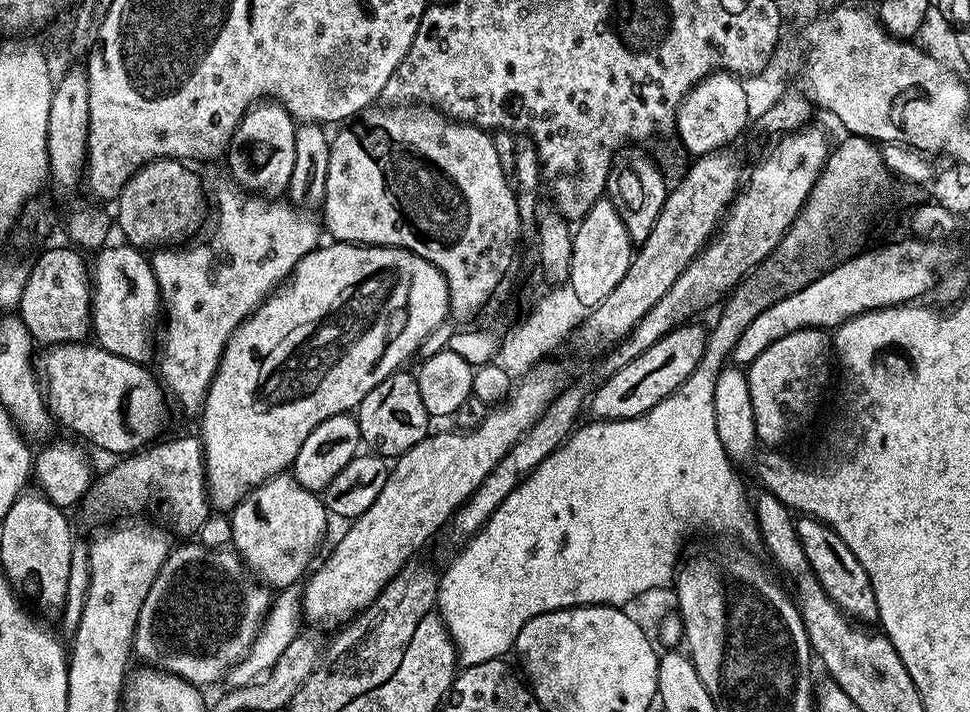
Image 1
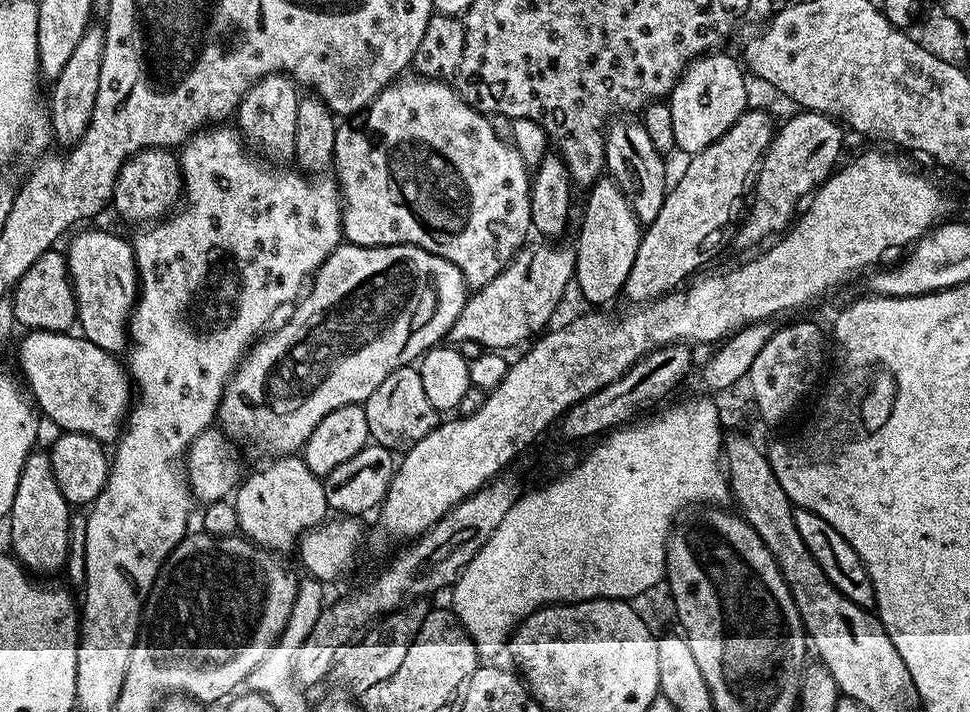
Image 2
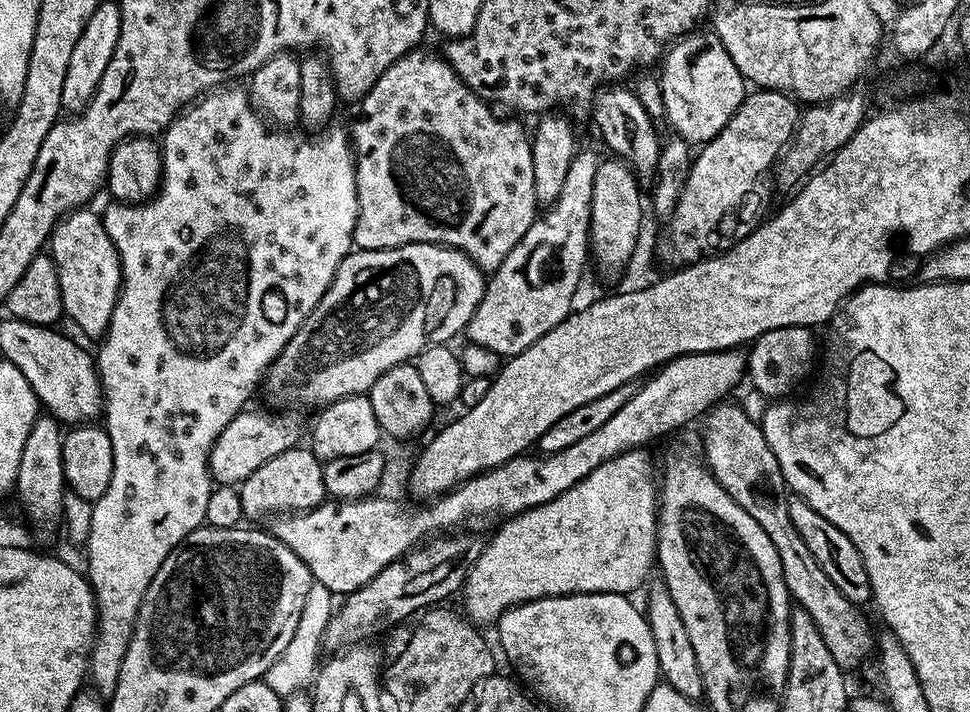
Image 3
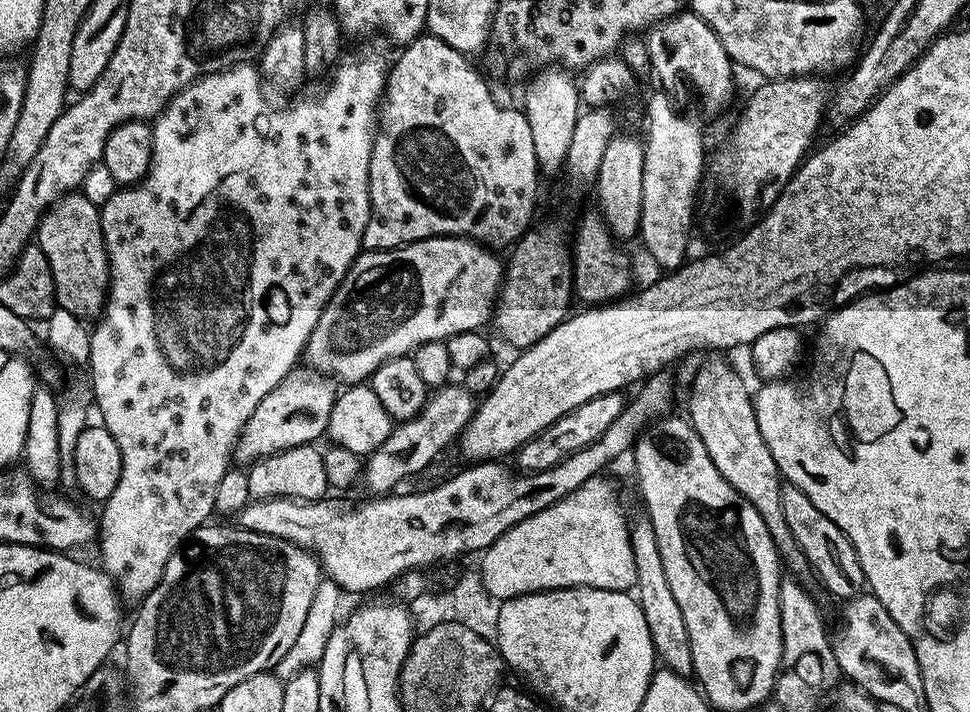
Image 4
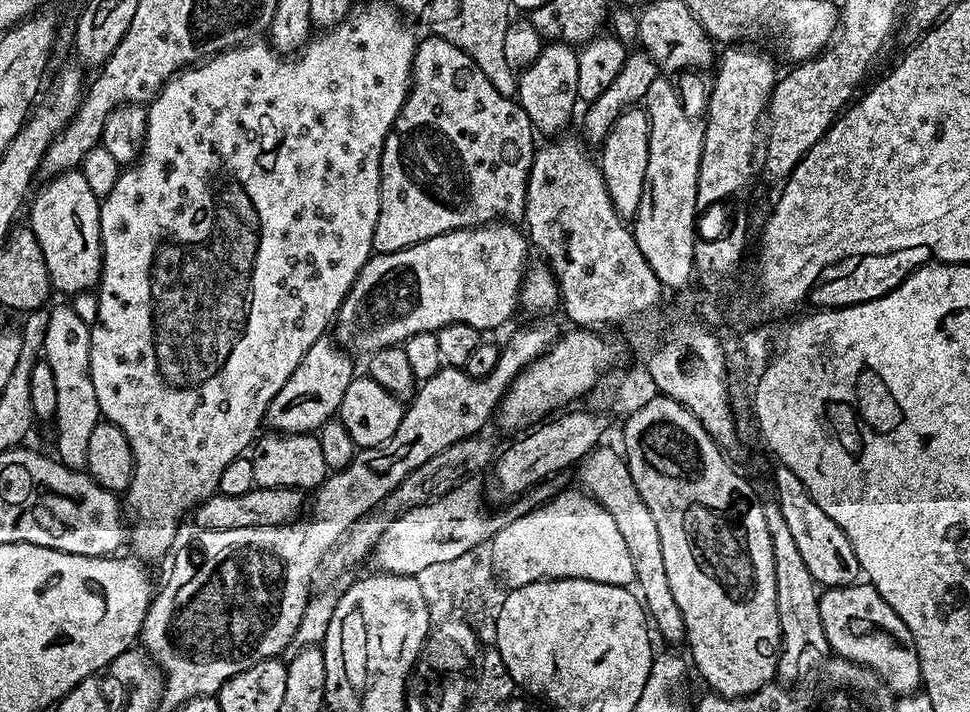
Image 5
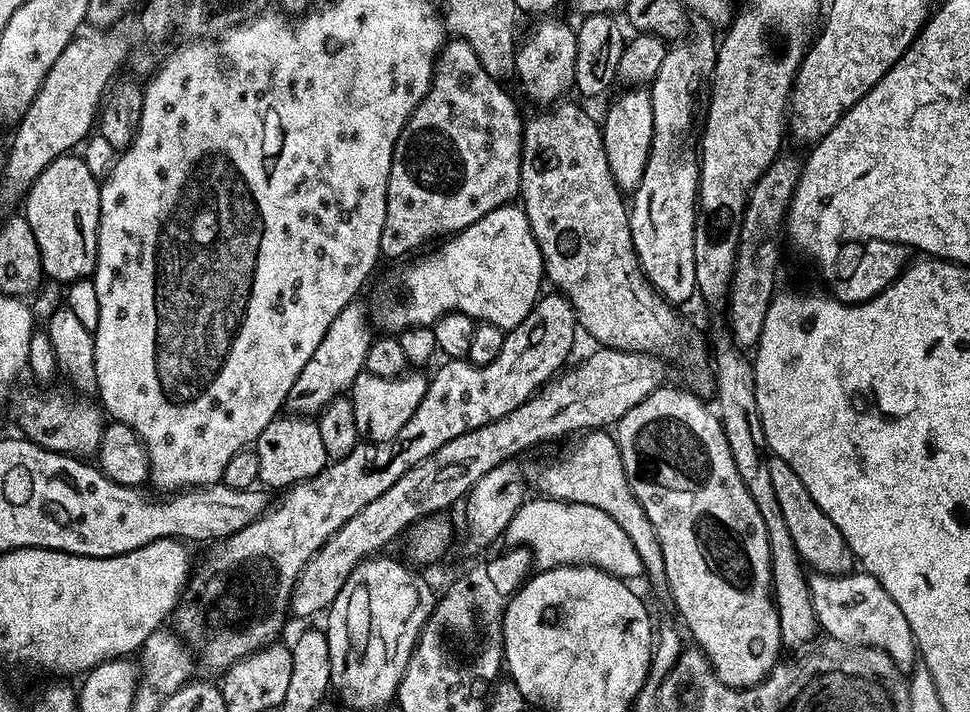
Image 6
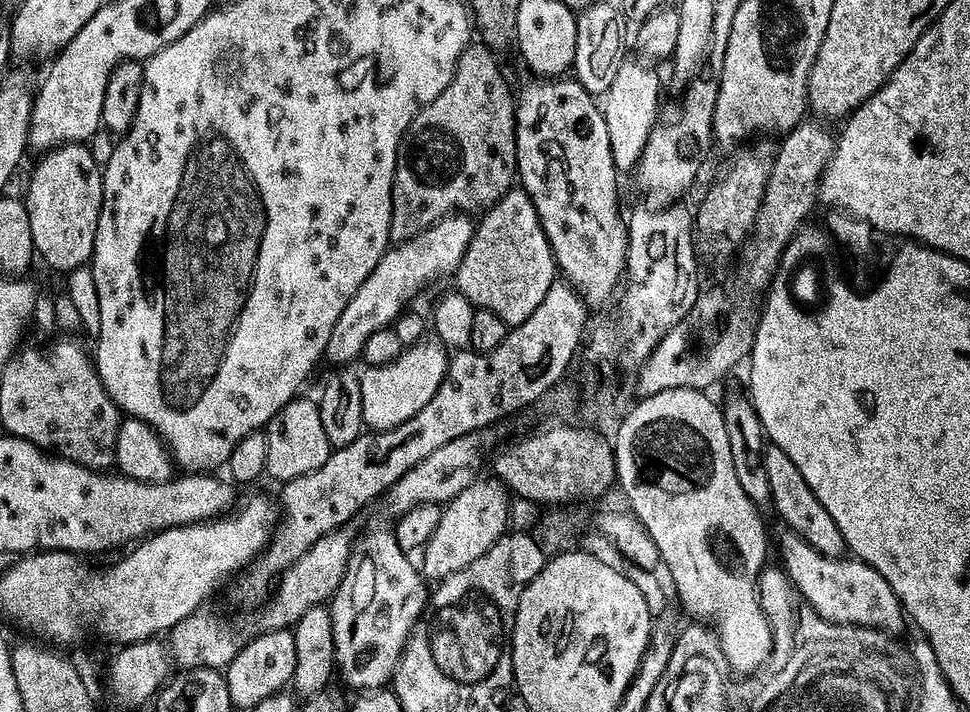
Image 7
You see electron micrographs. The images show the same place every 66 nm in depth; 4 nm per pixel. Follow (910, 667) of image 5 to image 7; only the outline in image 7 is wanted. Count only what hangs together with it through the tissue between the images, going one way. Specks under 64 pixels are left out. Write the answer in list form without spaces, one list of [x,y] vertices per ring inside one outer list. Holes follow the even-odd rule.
[[[787,526],[781,527],[781,529],[777,536],[775,533],[774,544],[775,547],[776,544],[780,547],[780,558],[783,561],[780,561],[782,568],[802,600],[804,596],[805,602],[813,608],[811,611],[815,615],[828,620],[830,623],[877,628],[878,631],[889,634],[897,634],[896,632],[903,630],[904,620],[906,624],[906,613],[900,606],[900,599],[894,594],[890,582],[886,582],[886,578],[882,578],[882,574],[878,574],[878,570],[874,570],[874,566],[855,558],[818,554],[818,550],[814,550],[814,546],[805,542],[797,532],[793,532]]]

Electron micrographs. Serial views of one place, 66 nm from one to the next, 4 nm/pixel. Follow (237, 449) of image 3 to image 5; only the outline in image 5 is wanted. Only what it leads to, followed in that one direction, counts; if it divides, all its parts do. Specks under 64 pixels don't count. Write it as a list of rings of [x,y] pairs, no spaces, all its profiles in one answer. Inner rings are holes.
[[[322,335],[310,350],[298,362],[294,374],[286,378],[286,386],[274,394],[268,407],[267,427],[280,434],[312,434],[321,428],[326,421],[339,413],[342,394],[354,378],[349,349],[341,346],[335,339]]]

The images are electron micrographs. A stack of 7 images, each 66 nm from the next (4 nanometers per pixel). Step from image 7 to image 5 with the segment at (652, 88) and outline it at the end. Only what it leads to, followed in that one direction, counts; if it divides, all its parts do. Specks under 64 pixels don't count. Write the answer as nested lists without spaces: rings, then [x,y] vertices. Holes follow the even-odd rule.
[[[629,106],[616,119],[610,134],[598,148],[600,173],[606,182],[610,202],[614,202],[614,210],[618,210],[618,214],[625,222],[631,221],[635,217],[638,202],[642,202],[642,190],[646,182],[646,162],[650,158],[649,138],[650,126],[647,112],[643,107]]]

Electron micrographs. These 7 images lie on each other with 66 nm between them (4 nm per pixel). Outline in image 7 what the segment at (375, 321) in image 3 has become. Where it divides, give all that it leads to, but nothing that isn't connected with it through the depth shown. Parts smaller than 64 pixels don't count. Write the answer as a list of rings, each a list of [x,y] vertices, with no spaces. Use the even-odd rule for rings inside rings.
[[[516,186],[483,213],[475,225],[470,246],[455,270],[455,291],[461,292],[477,309],[488,309],[508,326],[526,322],[546,290],[557,283],[556,259],[542,230],[542,222],[525,194]]]

